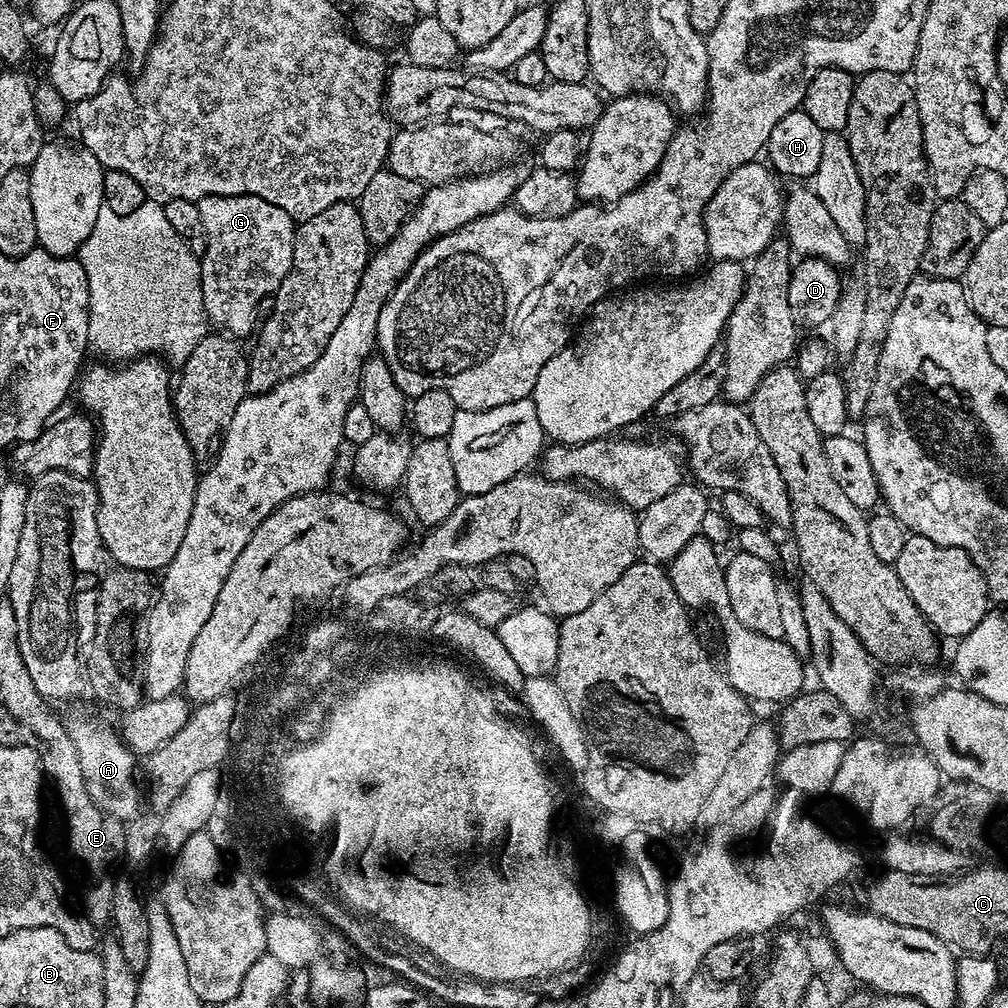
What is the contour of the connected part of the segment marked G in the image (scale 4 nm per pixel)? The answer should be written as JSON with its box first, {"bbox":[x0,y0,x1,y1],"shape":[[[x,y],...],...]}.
{"bbox":[198,196,296,337],"shape":[[[260,196],[204,197],[198,202],[198,214],[202,214],[204,231],[204,251],[199,257],[204,314],[215,327],[216,324],[220,327],[217,329],[221,333],[229,337],[251,337],[258,324],[255,316],[260,303],[275,293],[282,278],[286,278],[292,268],[296,224],[286,210],[274,206],[274,202],[266,202]]]}

